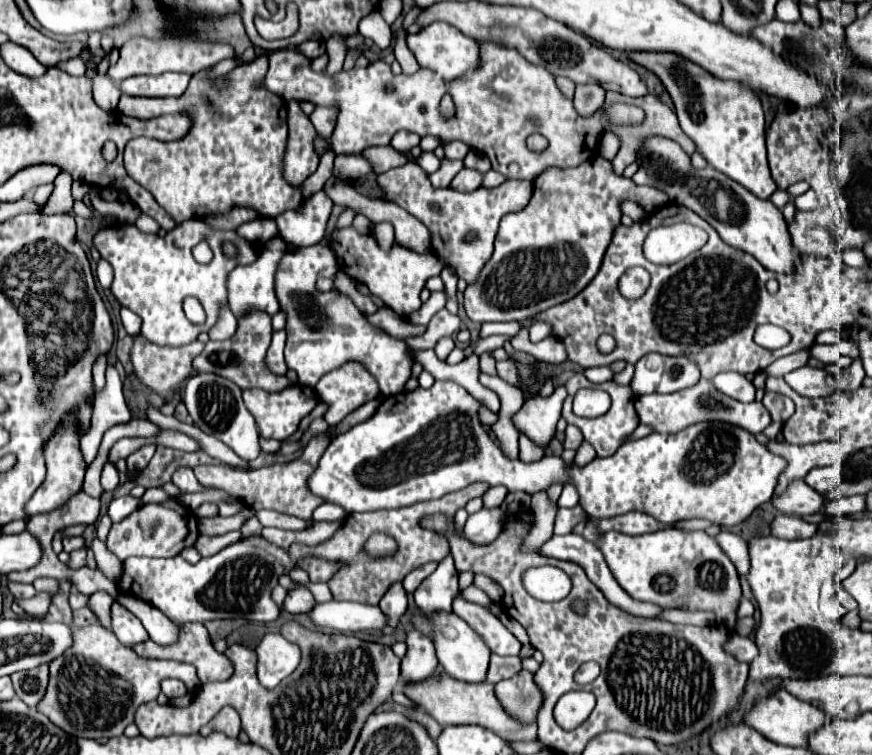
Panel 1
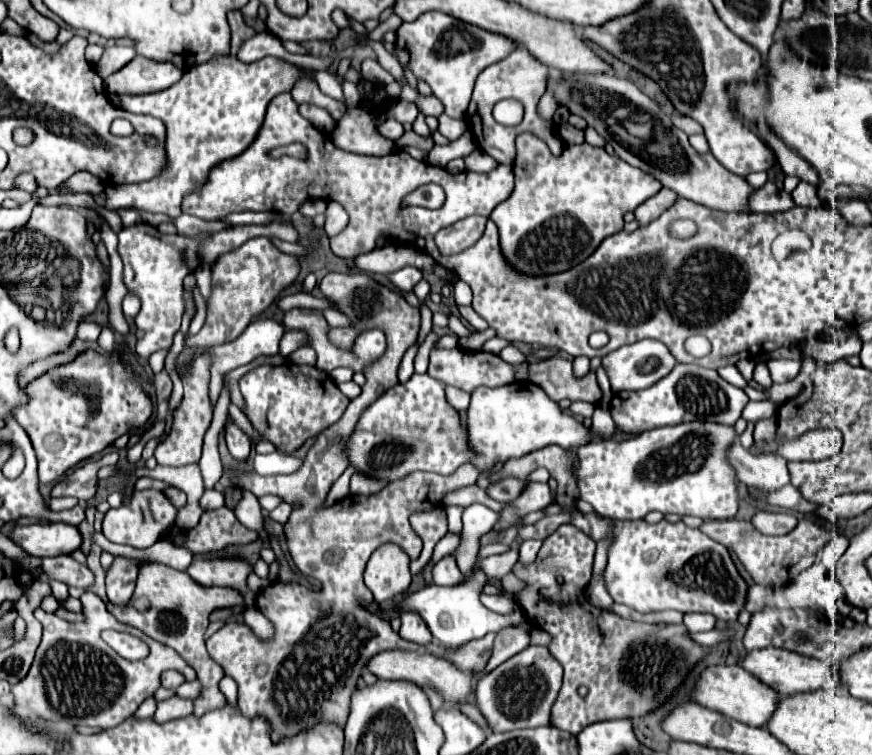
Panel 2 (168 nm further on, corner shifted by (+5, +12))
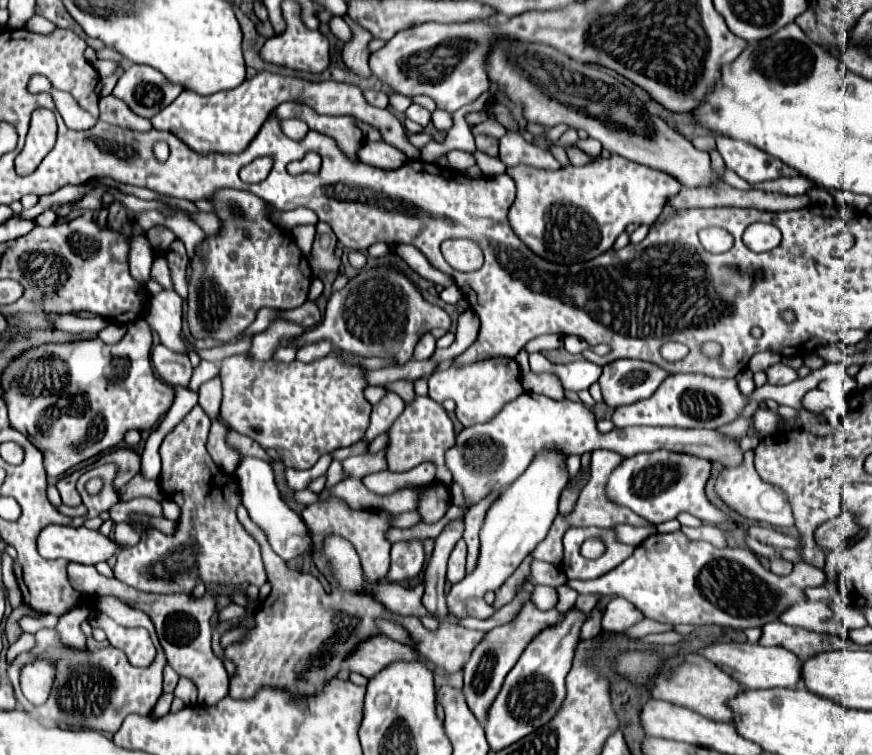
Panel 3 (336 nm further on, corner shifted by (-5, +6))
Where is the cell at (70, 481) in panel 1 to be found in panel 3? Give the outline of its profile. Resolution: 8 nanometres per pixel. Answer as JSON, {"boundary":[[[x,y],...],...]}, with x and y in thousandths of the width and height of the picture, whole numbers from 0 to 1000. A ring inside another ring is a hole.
{"boundary":[[[156,423],[147,430],[144,444],[133,457],[122,457],[112,446],[73,457],[50,457],[28,468],[7,489],[2,507],[7,515],[5,528],[9,534],[11,566],[28,576],[32,574],[32,581],[48,597],[55,632],[69,632],[83,616],[133,592],[147,571],[174,571],[188,555],[197,536],[200,518],[177,497],[172,462],[172,433],[165,423]]]}

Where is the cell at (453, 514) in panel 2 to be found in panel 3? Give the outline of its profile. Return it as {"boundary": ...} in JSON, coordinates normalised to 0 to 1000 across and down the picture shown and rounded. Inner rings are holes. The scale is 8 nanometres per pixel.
{"boundary":[[[528,714],[514,740],[514,770],[525,772],[534,762],[534,719]]]}

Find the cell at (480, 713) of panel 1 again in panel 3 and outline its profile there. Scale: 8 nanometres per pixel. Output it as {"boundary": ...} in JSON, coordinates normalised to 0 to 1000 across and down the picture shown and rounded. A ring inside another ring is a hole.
{"boundary":[[[433,841],[427,844],[422,849],[417,849],[406,868],[401,868],[401,873],[397,873],[394,883],[413,891],[417,897],[429,897],[431,891],[436,891],[440,883],[450,881],[452,875],[466,875],[466,878],[475,878],[475,875],[484,875],[495,891],[505,891],[505,894],[514,894],[509,886],[498,883],[498,878],[493,878],[491,873],[486,873],[477,860],[472,860],[470,854],[456,852],[447,844]]]}

